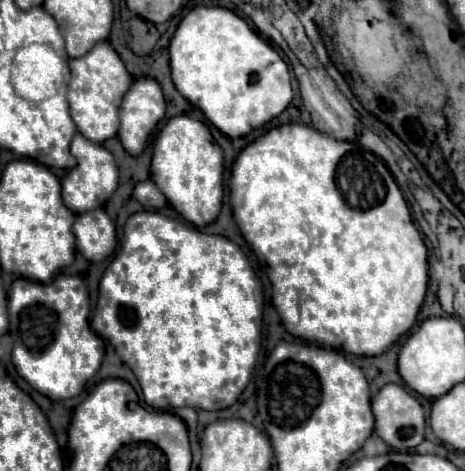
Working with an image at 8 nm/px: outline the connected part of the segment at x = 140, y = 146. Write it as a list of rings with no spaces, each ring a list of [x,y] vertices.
[[[152,78],[134,80],[120,106],[118,138],[130,156],[138,156],[146,148],[146,140],[156,124],[164,118],[166,102],[162,88]]]

